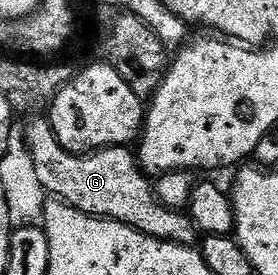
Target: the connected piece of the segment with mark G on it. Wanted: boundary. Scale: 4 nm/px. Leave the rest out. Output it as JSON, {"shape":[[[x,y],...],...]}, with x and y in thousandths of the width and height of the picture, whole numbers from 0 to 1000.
{"shape":[[[129,415],[90,433],[83,455],[126,629],[176,716],[252,745],[266,764],[295,764],[313,785],[421,800],[572,873],[622,873],[633,887],[680,895],[709,884],[712,836],[698,807],[658,767],[604,756],[561,724],[550,658],[504,607],[493,556],[471,535],[367,538],[313,560],[241,553],[194,487],[183,433]]]}

